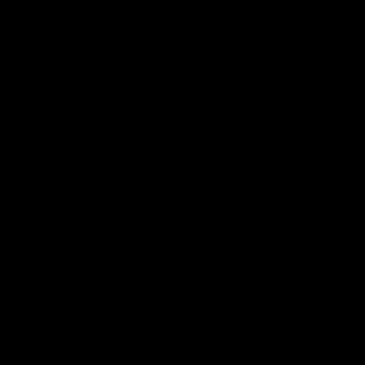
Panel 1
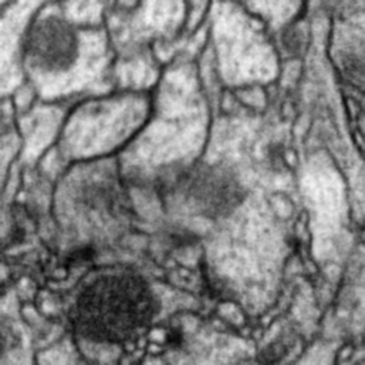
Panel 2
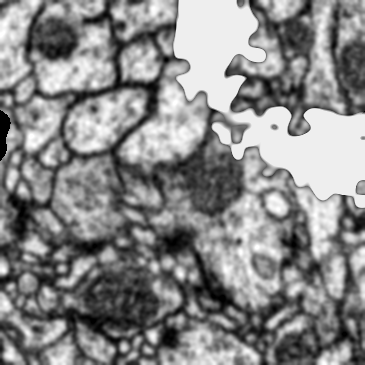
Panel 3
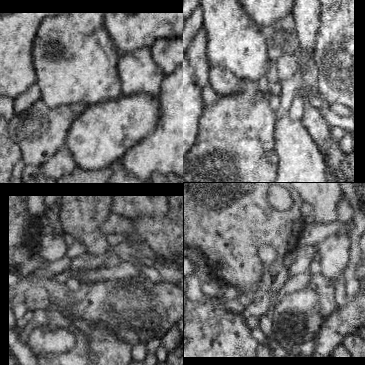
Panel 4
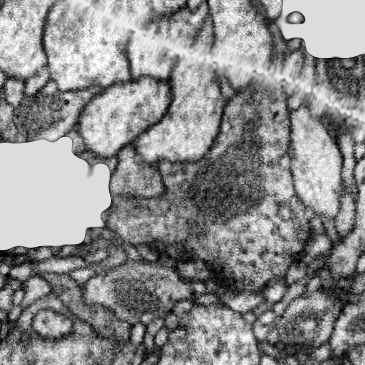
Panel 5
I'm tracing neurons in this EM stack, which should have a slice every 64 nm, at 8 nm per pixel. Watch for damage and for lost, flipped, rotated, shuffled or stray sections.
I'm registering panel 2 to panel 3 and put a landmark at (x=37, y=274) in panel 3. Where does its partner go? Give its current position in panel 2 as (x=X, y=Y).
(x=36, y=277)

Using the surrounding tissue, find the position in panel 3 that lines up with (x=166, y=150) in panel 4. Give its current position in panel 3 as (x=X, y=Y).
(x=161, y=136)

